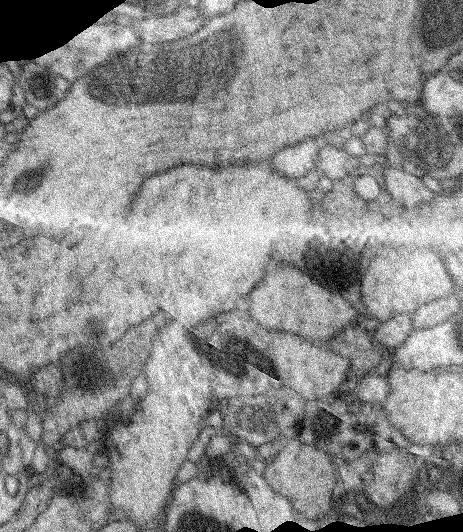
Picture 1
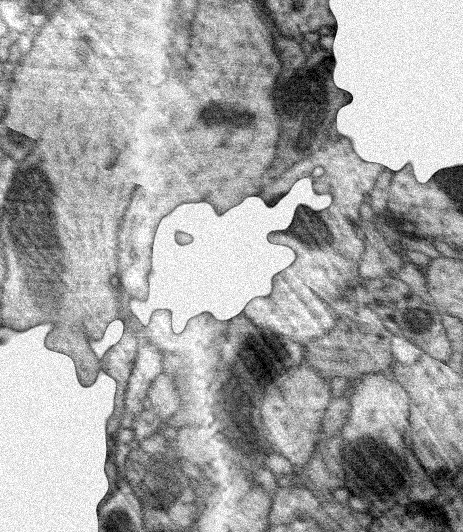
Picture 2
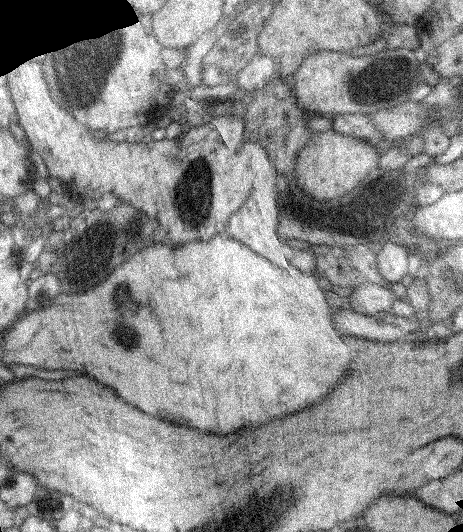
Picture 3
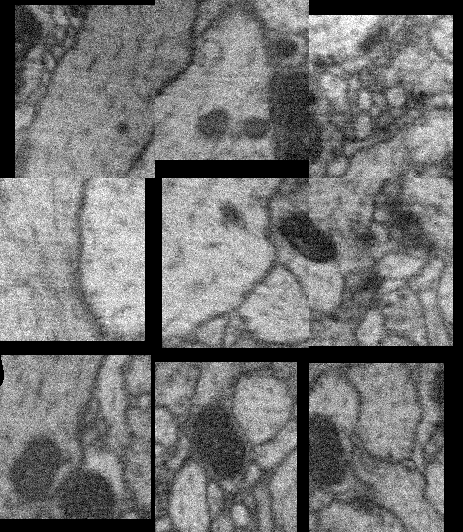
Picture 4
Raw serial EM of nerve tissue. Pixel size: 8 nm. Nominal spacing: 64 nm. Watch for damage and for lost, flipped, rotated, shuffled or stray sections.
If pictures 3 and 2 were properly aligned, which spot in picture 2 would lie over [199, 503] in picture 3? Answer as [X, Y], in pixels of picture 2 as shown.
[65, 191]

